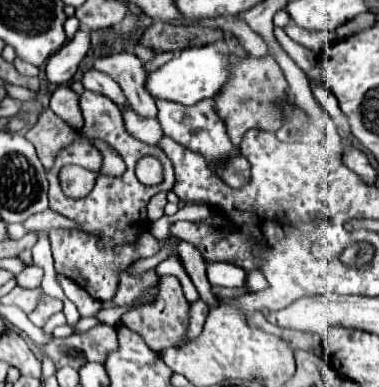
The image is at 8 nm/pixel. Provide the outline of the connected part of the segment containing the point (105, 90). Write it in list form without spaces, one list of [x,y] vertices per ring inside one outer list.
[[[93,69],[93,71],[87,71],[87,73],[83,75],[83,85],[85,85],[85,89],[95,91],[95,93],[101,93],[101,95],[109,97],[111,101],[115,101],[115,105],[119,107],[121,113],[125,111],[127,99],[125,99],[125,95],[123,95],[121,87],[119,87],[109,75],[105,75],[105,73],[101,73],[101,71],[95,71],[95,69]]]

